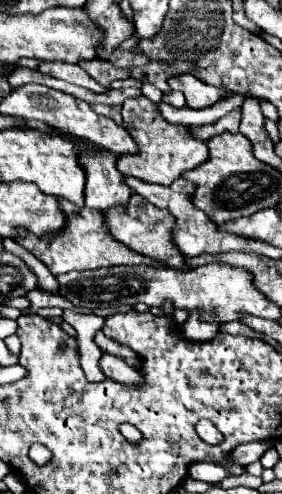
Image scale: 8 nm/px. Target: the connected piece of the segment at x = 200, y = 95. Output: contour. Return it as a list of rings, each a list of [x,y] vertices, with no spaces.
[[[182,75],[182,77],[174,77],[170,79],[168,83],[172,89],[176,91],[182,91],[186,101],[188,101],[188,107],[190,109],[204,109],[204,107],[210,107],[210,105],[216,105],[218,101],[222,99],[228,99],[232,93],[230,91],[224,91],[224,89],[216,89],[216,87],[210,87],[210,85],[202,85],[200,81],[196,81],[192,75]]]

